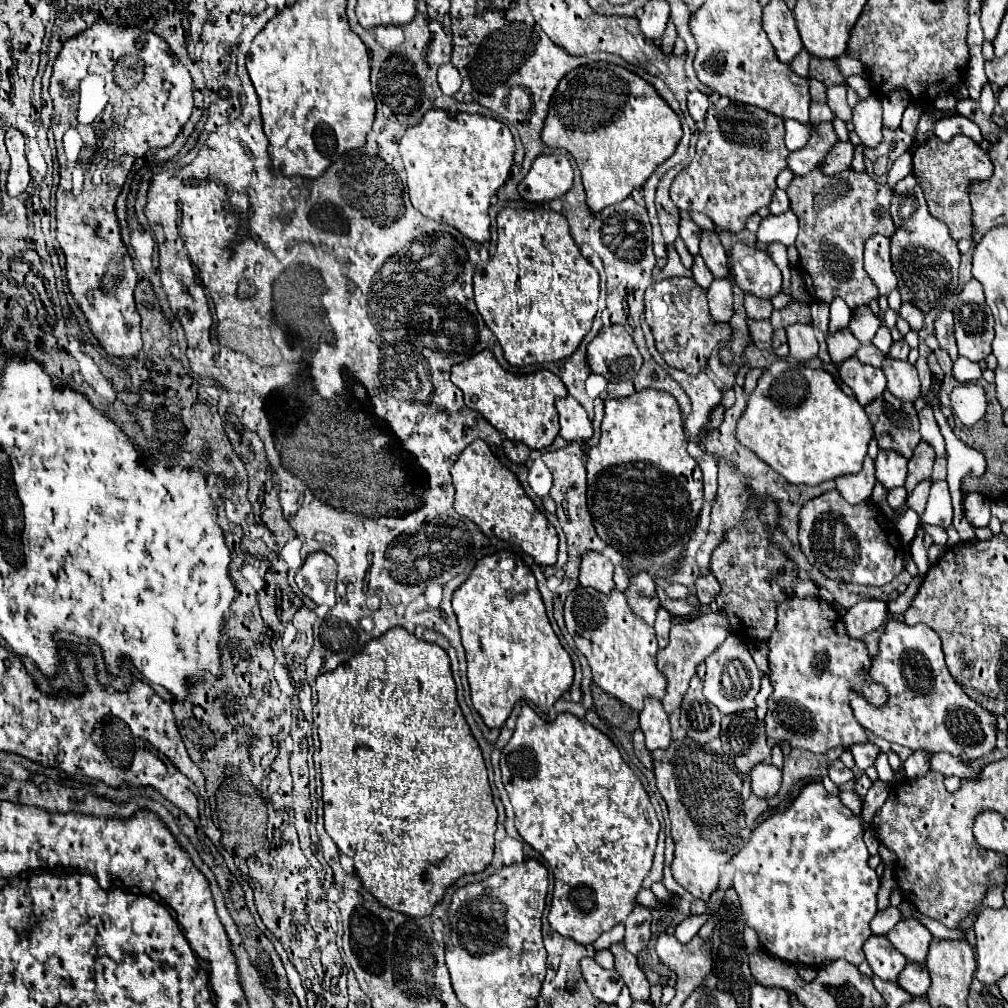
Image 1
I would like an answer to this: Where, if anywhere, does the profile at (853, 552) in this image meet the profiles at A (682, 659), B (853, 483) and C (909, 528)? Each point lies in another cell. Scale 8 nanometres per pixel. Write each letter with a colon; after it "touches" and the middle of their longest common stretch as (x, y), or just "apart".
A: apart
B: touches (849, 502)
C: touches (899, 535)

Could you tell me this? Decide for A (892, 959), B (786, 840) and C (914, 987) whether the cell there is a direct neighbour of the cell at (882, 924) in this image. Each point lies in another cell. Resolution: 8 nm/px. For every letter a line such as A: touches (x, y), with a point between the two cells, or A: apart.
A: touches (879, 934)
B: touches (870, 921)
C: apart

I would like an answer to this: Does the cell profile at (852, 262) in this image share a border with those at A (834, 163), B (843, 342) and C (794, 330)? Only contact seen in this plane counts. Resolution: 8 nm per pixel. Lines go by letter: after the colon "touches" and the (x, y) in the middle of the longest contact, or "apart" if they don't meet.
A: touches (833, 174)
B: apart
C: apart

